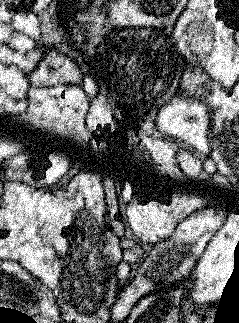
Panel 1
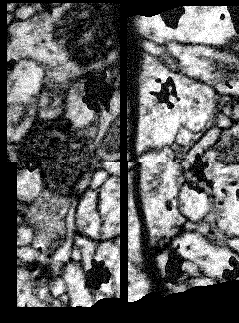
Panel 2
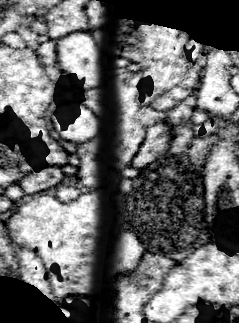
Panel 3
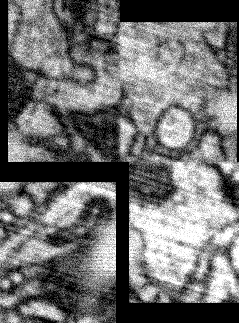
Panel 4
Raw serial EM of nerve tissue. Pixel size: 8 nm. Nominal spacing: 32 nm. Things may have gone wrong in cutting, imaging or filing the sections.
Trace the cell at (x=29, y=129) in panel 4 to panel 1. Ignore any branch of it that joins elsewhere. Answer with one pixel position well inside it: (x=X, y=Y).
(x=183, y=122)

